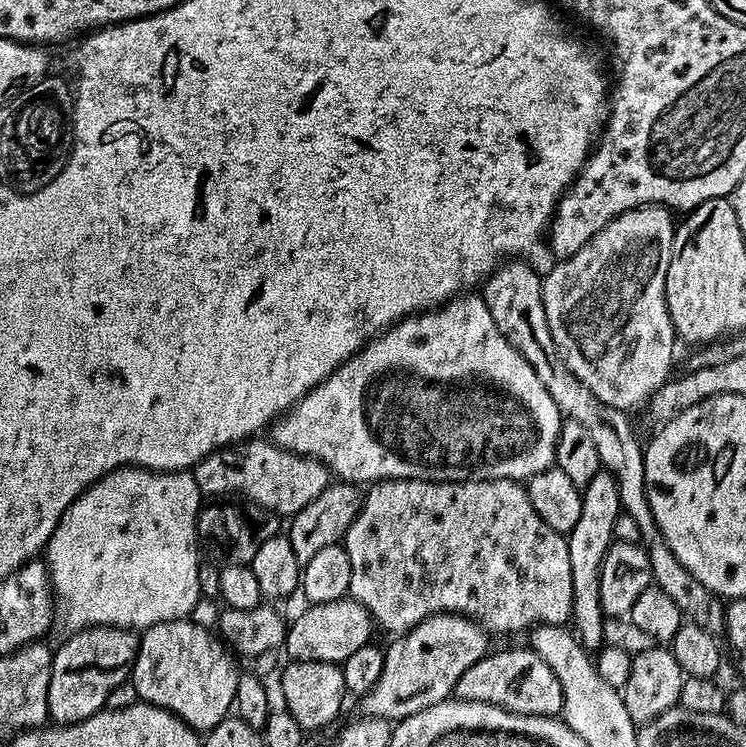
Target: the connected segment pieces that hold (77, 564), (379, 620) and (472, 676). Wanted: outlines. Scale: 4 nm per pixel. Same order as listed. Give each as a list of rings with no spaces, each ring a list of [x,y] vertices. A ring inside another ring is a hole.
[[[131,466],[115,468],[114,471],[107,472],[103,478],[94,481],[92,485],[85,488],[84,493],[66,510],[66,514],[62,514],[54,534],[48,540],[46,563],[54,597],[54,616],[58,624],[65,628],[65,633],[80,632],[84,628],[93,628],[99,624],[109,624],[115,628],[143,630],[152,628],[155,624],[161,624],[162,622],[187,619],[191,615],[194,606],[201,598],[200,587],[198,586],[198,570],[202,563],[202,556],[198,551],[198,537],[196,534],[198,512],[195,507],[184,508],[184,500],[180,497],[180,488],[190,488],[190,490],[196,488],[196,479],[192,476],[191,471],[154,472],[150,468],[134,468]],[[183,572],[184,584],[180,584],[180,580],[176,576],[182,575]]]
[[[382,480],[373,483],[363,493],[360,512],[354,518],[354,522],[348,527],[348,532],[342,541],[346,554],[350,554],[350,584],[348,591],[351,599],[357,600],[362,606],[366,606],[366,610],[372,616],[373,621],[377,625],[380,624],[386,631],[391,634],[403,634],[410,631],[414,626],[418,626],[426,618],[438,616],[442,612],[450,612],[471,618],[481,628],[489,633],[495,632],[524,632],[536,627],[538,624],[562,624],[567,625],[572,618],[572,603],[574,602],[574,582],[570,582],[570,550],[568,549],[568,541],[565,533],[550,530],[550,526],[546,526],[546,522],[542,522],[542,518],[538,518],[538,510],[534,510],[534,506],[530,506],[530,498],[528,497],[528,489],[523,483],[515,480]]]
[[[531,647],[508,648],[505,652],[489,651],[456,683],[455,699],[466,702],[486,702],[507,712],[517,712],[527,716],[559,717],[564,710],[562,686],[558,686],[558,678],[554,678],[554,670],[538,658]]]

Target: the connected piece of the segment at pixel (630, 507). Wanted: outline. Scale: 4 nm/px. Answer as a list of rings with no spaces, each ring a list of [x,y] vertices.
[[[519,258],[509,259],[501,263],[496,271],[484,281],[482,295],[486,306],[490,310],[490,318],[494,318],[494,326],[518,350],[518,354],[528,363],[530,370],[538,376],[538,382],[546,388],[546,394],[554,398],[561,413],[567,419],[578,422],[586,434],[594,441],[598,449],[603,471],[608,472],[617,482],[617,490],[620,495],[620,507],[622,512],[634,518],[640,531],[640,539],[643,547],[648,549],[650,558],[650,570],[652,571],[651,583],[662,589],[666,595],[678,606],[678,610],[691,623],[702,626],[702,630],[715,632],[724,631],[725,601],[711,592],[678,558],[674,558],[674,550],[662,538],[658,530],[658,522],[654,522],[654,510],[650,510],[650,498],[646,490],[646,466],[644,465],[644,448],[642,440],[636,437],[632,424],[628,421],[629,413],[622,408],[606,406],[574,374],[565,366],[564,359],[558,354],[554,346],[554,338],[550,334],[550,326],[546,322],[546,310],[544,309],[544,290],[542,278],[525,261]]]

